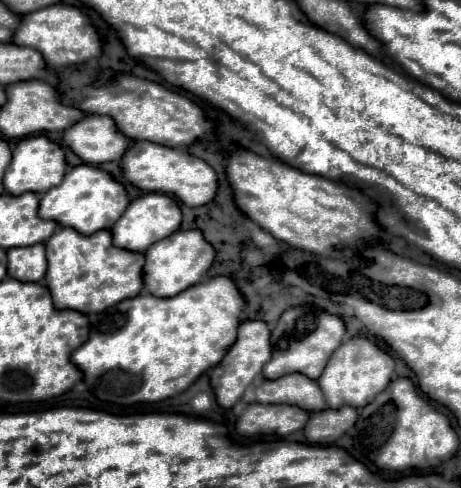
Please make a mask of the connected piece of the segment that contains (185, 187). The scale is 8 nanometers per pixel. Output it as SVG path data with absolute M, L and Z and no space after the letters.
M132 140L120 158L120 170L124 182L144 192L162 192L180 198L186 206L204 206L216 196L216 172L200 158L190 156L178 148L168 148L152 142Z

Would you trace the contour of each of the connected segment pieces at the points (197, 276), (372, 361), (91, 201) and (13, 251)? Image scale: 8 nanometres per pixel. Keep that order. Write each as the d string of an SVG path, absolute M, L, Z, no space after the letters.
M178 230L172 236L166 236L164 240L152 244L152 248L144 254L144 290L152 296L176 296L182 290L200 284L208 276L208 268L214 262L214 248L204 240L204 236L198 230Z
M348 338L330 356L324 372L318 378L318 384L330 408L364 408L364 404L370 404L388 386L392 372L394 360L388 352L380 350L368 338Z
M80 164L66 172L60 186L40 196L38 216L42 220L52 220L58 226L74 228L76 232L90 236L92 232L98 232L98 230L110 230L116 224L116 220L124 214L124 208L128 208L128 204L130 200L128 200L126 188L120 182L116 182L108 172L96 166Z
M42 244L10 248L8 256L8 276L20 282L38 282L46 274L46 254Z

